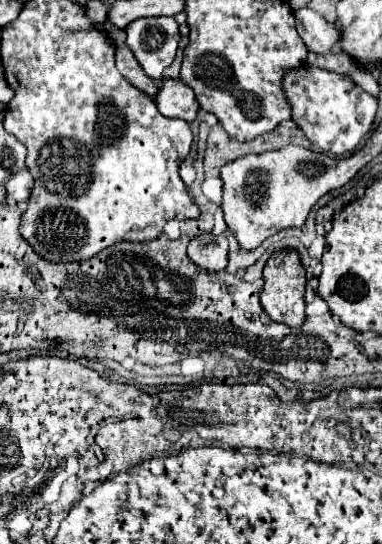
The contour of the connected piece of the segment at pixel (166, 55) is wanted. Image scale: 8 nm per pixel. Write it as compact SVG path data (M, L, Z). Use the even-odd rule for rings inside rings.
M146 17L146 19L138 19L134 23L130 23L130 27L126 27L126 35L128 35L128 47L134 51L138 63L142 65L142 69L146 71L148 77L152 79L160 79L164 69L174 61L176 57L176 49L180 43L180 31L178 31L178 23L174 17Z

